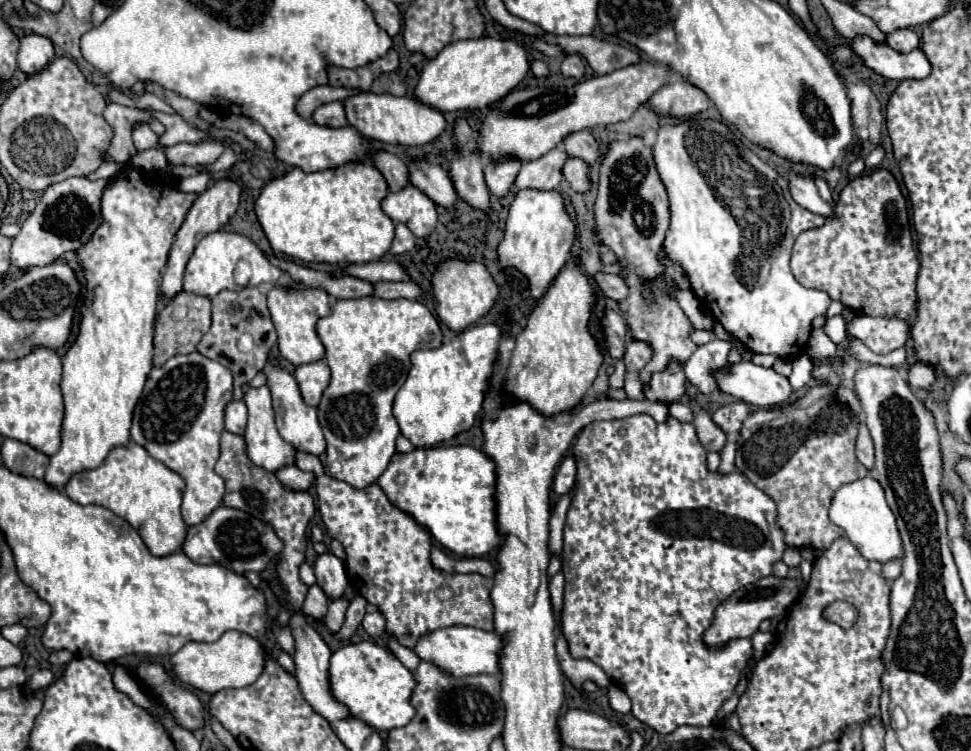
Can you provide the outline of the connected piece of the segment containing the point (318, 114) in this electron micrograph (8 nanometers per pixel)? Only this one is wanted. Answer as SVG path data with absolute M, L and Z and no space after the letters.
M329 102L329 104L323 104L321 108L317 108L317 110L313 112L313 120L315 120L315 124L329 126L329 128L347 126L343 102Z

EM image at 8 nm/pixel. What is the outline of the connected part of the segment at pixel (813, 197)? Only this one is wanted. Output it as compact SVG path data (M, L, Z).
M787 174L787 180L791 184L789 188L797 204L823 218L831 218L835 214L835 200L823 178Z

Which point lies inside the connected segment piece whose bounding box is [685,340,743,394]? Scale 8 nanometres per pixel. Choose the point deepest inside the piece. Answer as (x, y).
(711, 357)

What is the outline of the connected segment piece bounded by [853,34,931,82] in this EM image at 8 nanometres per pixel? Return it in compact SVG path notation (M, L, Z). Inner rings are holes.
M855 36L853 50L867 68L889 80L921 80L931 72L931 64L921 48L909 54L895 52L887 44L875 44L869 36Z

